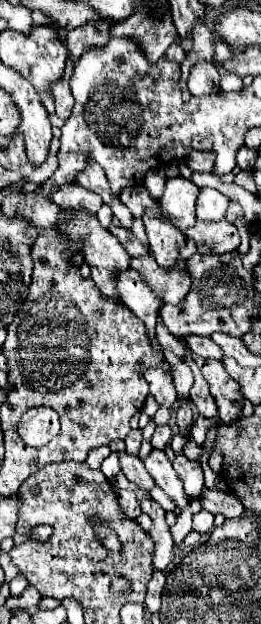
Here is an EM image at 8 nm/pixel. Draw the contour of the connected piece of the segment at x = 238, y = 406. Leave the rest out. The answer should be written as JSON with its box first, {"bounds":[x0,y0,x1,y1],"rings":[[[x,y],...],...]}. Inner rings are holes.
{"bounds":[193,354,243,424],"rings":[[[193,354],[193,360],[203,372],[203,378],[207,380],[211,394],[217,402],[219,408],[219,418],[223,424],[233,424],[241,418],[243,410],[243,394],[239,390],[239,384],[229,378],[229,374],[223,368],[223,362],[211,360],[211,358],[201,358]]]}

